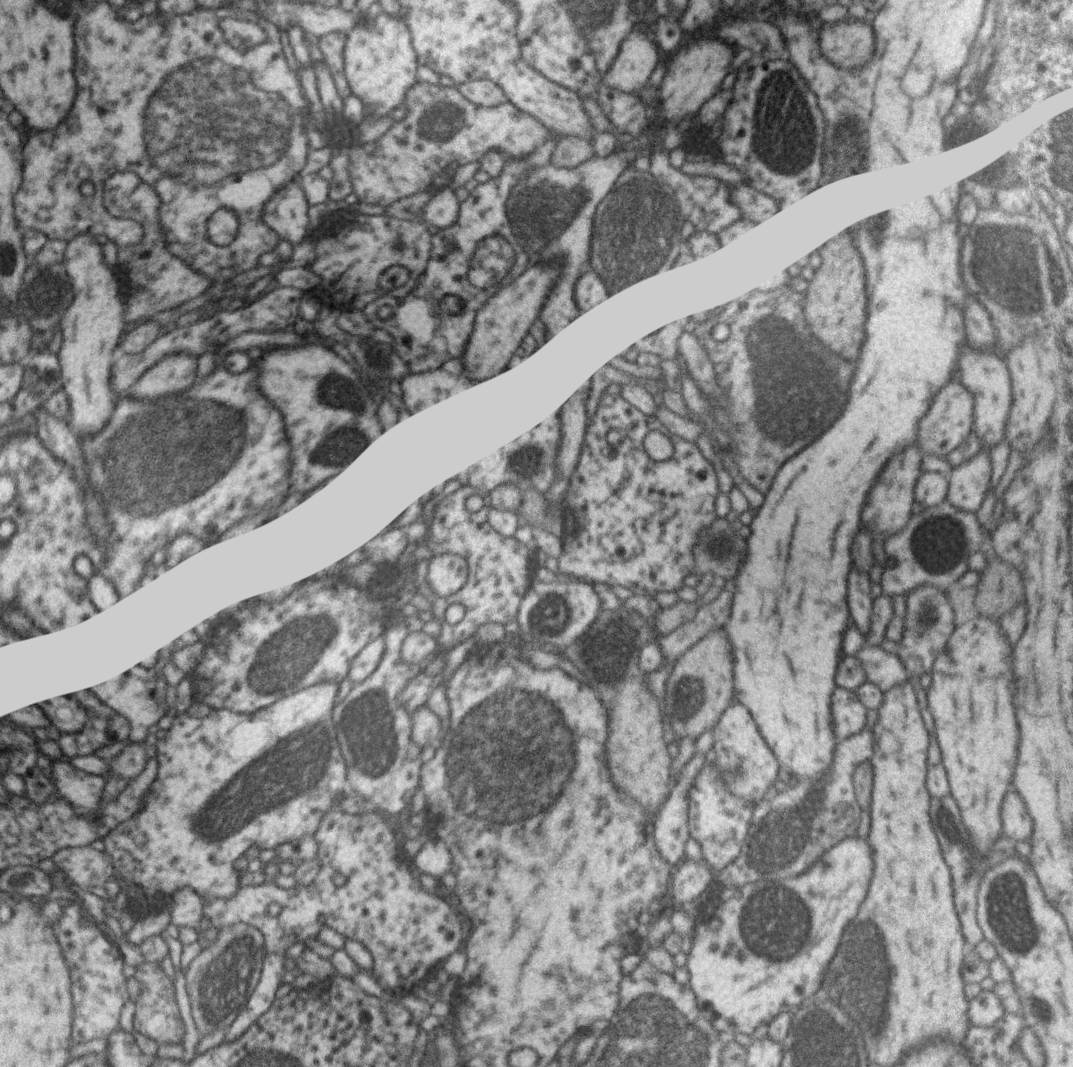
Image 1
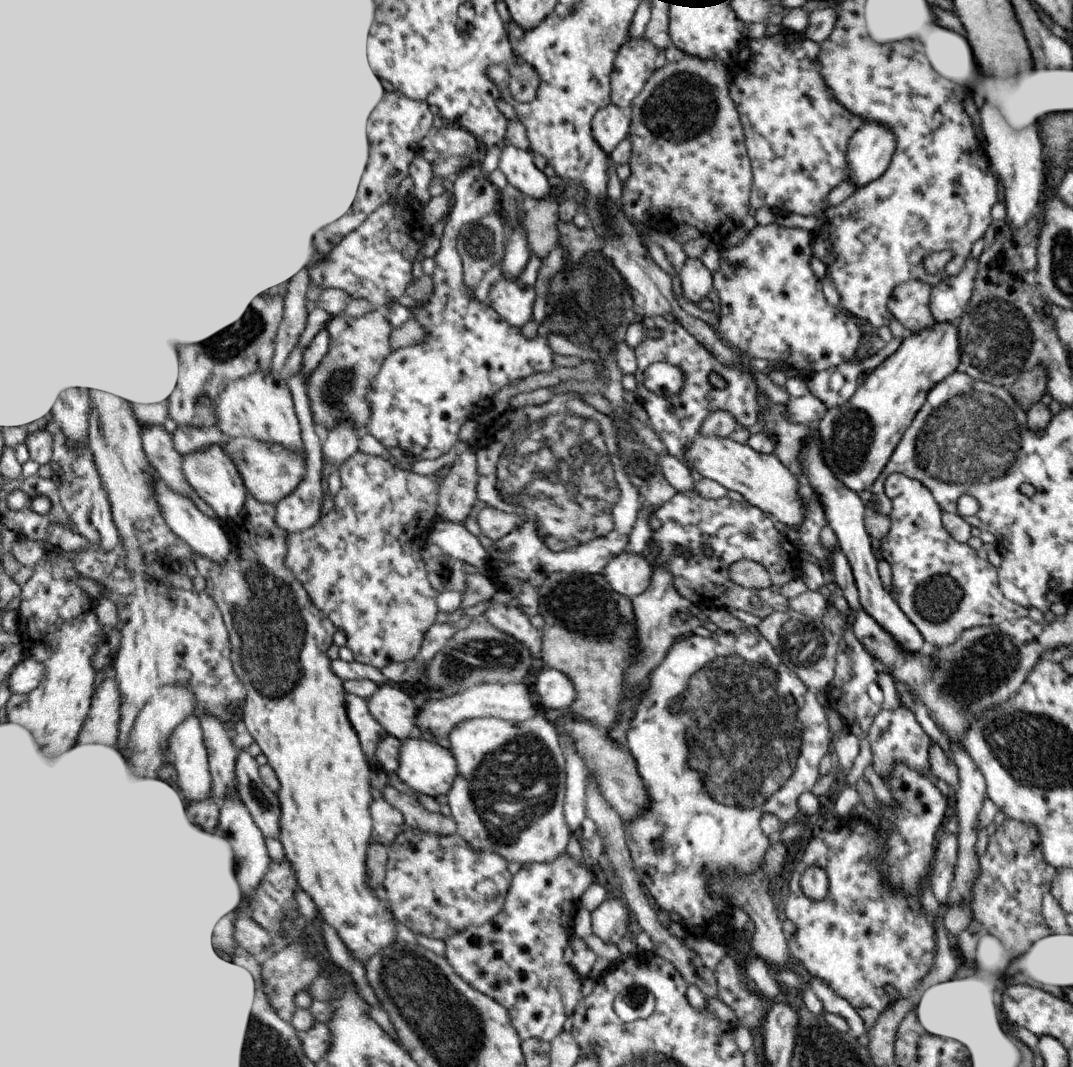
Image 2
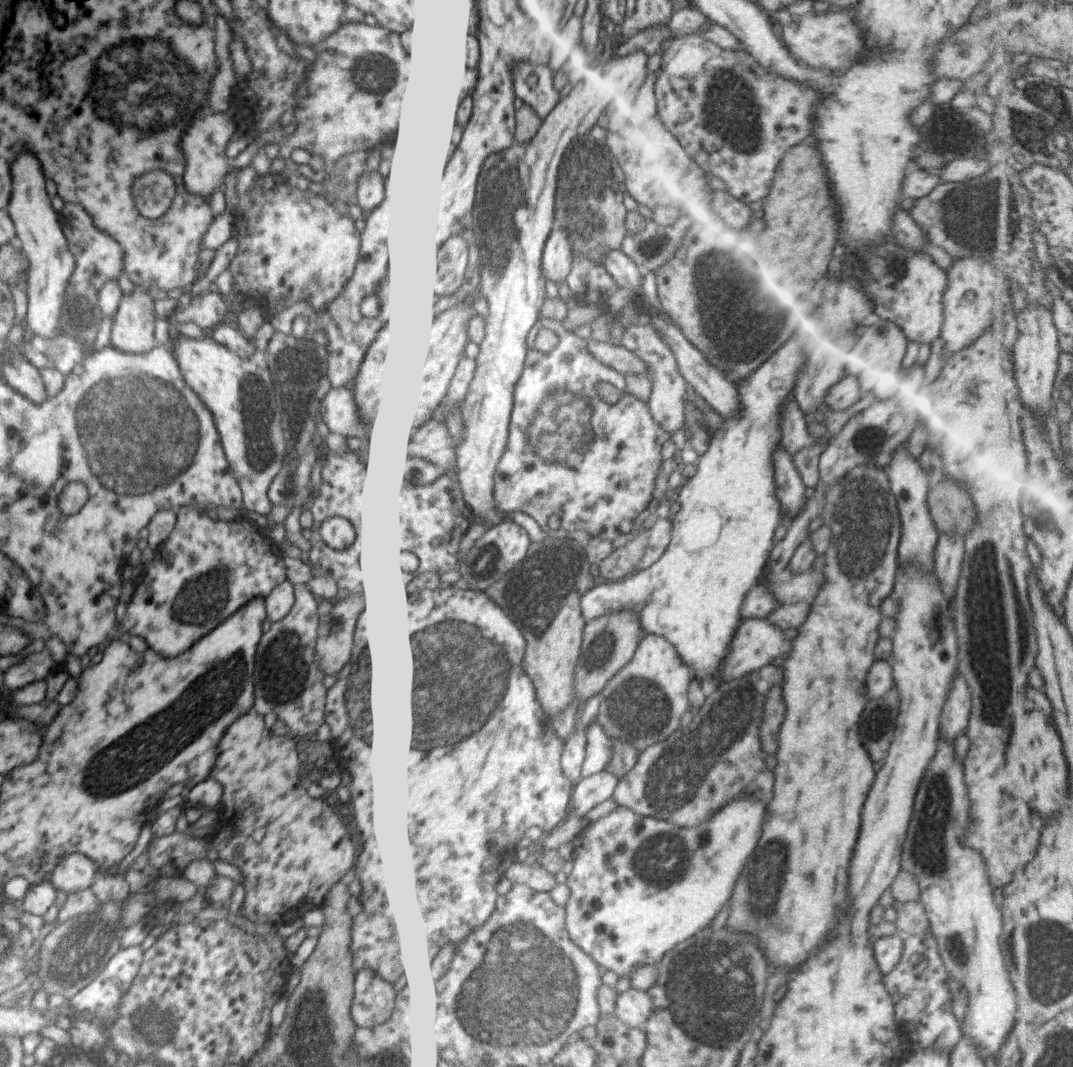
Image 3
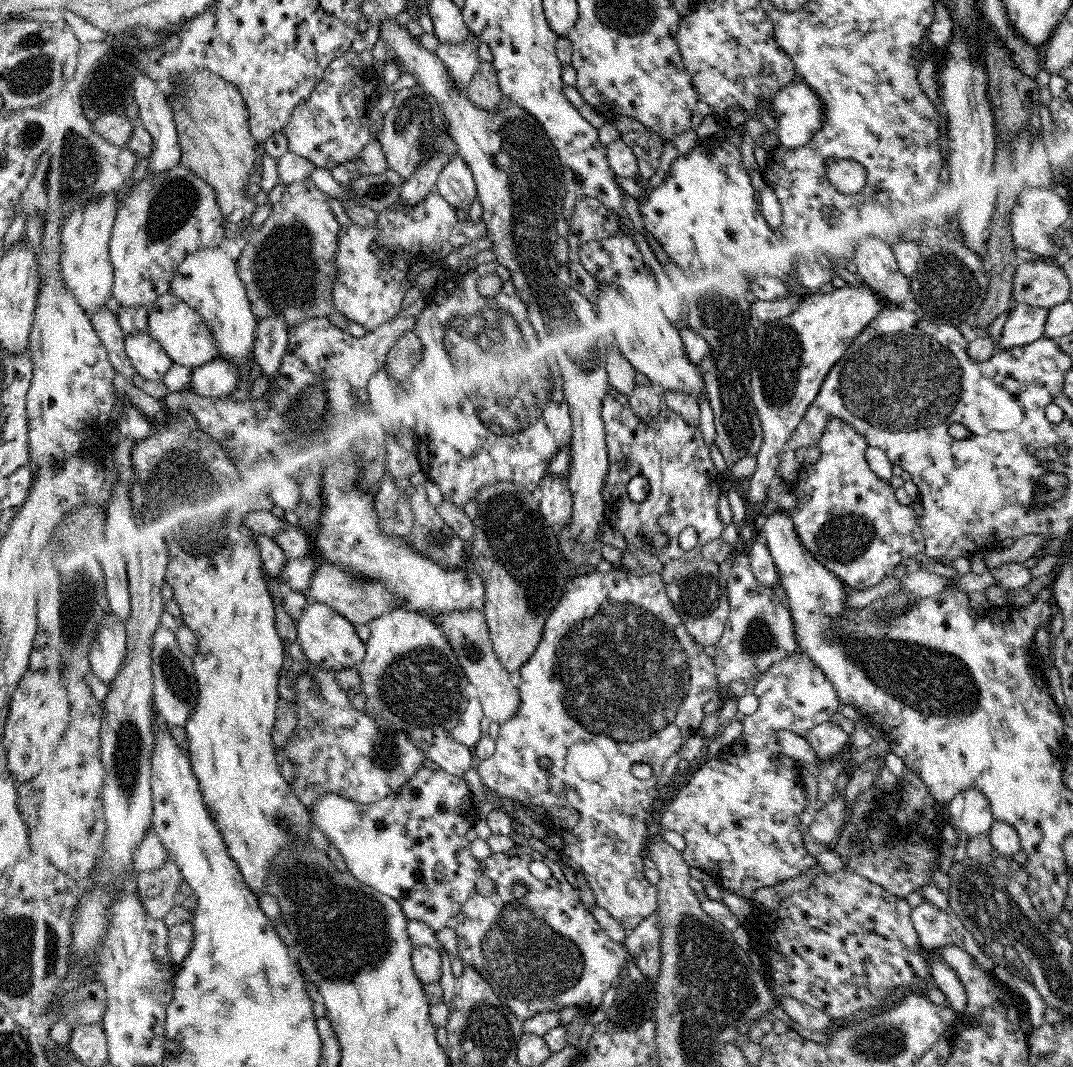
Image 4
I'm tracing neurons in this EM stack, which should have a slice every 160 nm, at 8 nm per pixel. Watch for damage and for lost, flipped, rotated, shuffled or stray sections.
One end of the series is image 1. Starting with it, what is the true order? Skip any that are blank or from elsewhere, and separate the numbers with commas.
1, 3, 4, 2

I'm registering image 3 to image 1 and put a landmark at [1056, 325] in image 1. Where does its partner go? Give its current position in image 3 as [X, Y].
[1005, 270]

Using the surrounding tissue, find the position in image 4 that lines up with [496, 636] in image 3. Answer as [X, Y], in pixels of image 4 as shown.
[566, 626]

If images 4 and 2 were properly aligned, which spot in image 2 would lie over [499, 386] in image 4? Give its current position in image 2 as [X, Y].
[552, 510]

